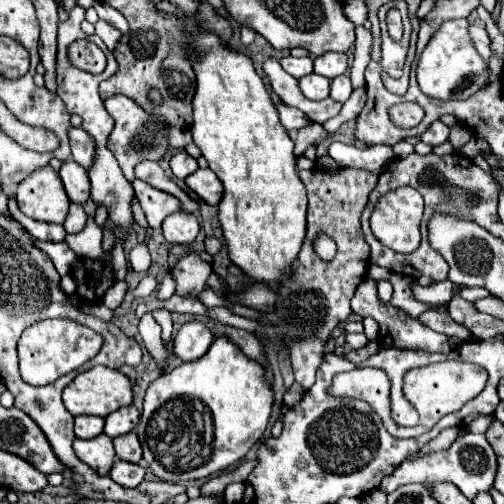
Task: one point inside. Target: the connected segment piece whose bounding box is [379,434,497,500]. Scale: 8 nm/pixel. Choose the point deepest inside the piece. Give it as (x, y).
(469, 463)

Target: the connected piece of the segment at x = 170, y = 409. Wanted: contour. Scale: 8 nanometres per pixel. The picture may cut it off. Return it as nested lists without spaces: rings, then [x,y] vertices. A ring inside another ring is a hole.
[[[193,320],[181,326],[173,340],[173,354],[179,356],[183,364],[151,382],[145,394],[143,412],[137,426],[143,458],[159,480],[183,482],[207,478],[239,462],[247,450],[263,436],[275,402],[273,386],[265,380],[265,368],[257,360],[247,358],[241,348],[225,336],[213,340],[213,332],[201,320]]]

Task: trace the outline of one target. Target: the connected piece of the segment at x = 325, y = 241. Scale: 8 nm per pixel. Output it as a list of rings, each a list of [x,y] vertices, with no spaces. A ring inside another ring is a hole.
[[[317,234],[317,238],[313,240],[313,250],[321,260],[331,260],[335,256],[335,252],[337,252],[337,246],[329,236]]]

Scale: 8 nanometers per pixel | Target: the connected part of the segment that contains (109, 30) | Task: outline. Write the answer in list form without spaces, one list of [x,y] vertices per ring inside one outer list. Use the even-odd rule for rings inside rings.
[[[99,20],[99,22],[95,24],[95,34],[107,44],[109,50],[113,50],[115,44],[119,42],[119,32],[117,32],[111,24],[107,24],[105,20]]]

